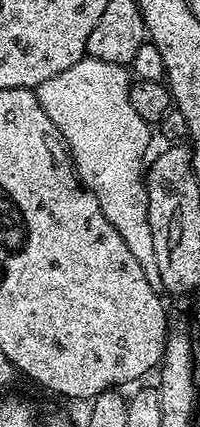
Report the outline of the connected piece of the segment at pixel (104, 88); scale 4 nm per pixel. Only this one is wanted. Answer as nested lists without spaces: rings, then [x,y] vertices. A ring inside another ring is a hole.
[[[87,57],[72,65],[72,69],[64,69],[64,73],[56,73],[56,77],[44,81],[36,88],[36,94],[44,113],[48,113],[52,125],[56,125],[56,129],[62,135],[66,150],[74,160],[74,170],[78,172],[82,186],[94,194],[104,217],[108,217],[116,233],[120,233],[132,257],[140,261],[140,269],[144,269],[144,277],[148,277],[148,285],[152,285],[154,291],[161,292],[160,269],[156,269],[156,253],[152,249],[152,229],[148,225],[146,216],[144,182],[144,164],[148,159],[146,150],[150,147],[152,127],[151,124],[144,122],[140,113],[136,113],[136,109],[132,109],[131,82],[132,75],[126,67]]]

